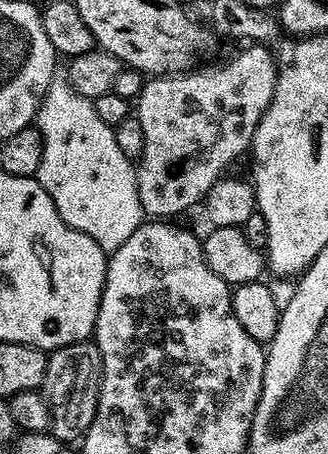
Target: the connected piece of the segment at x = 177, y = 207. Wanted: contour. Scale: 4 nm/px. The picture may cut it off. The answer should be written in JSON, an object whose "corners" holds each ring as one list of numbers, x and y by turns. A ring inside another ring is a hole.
{"corners":[[248,45,245,51,232,55,221,67,205,71,158,75,145,82,134,101,134,117,142,125,144,148,136,167,136,202,148,217,176,217,203,200,208,190,221,179,224,171,240,154,247,152,258,129,258,121,266,113,274,97,276,56,267,46]]}

